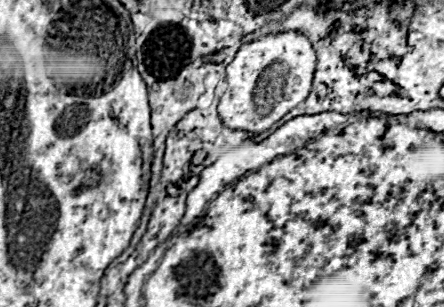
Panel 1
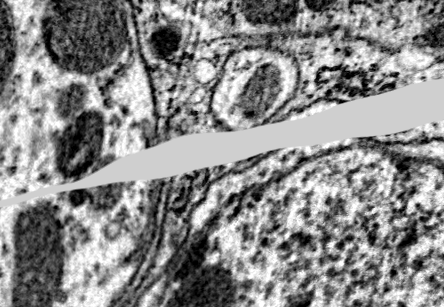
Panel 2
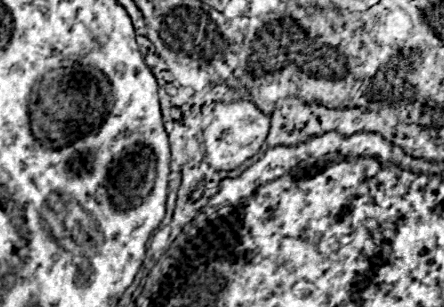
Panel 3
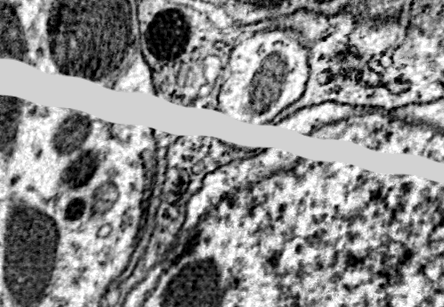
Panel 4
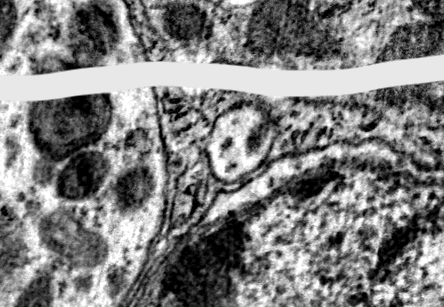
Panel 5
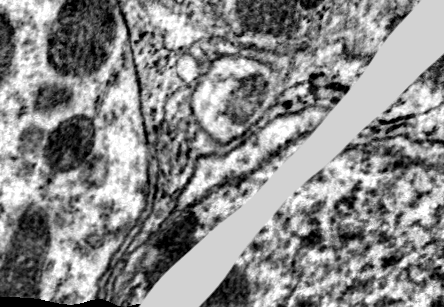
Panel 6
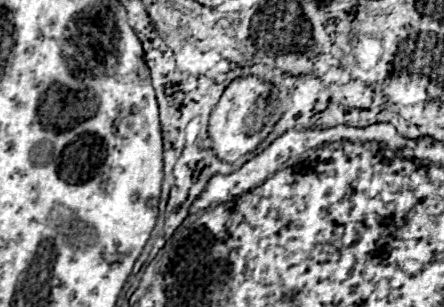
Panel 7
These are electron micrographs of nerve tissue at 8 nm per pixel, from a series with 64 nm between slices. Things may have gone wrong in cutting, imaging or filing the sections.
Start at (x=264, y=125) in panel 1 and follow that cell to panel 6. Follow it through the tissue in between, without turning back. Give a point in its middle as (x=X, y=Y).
(x=234, y=95)

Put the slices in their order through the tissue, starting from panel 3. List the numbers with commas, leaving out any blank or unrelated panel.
3, 5, 7, 6, 2, 4, 1

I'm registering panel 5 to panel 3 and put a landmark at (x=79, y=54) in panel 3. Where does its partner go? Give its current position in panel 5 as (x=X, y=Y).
(x=78, y=41)

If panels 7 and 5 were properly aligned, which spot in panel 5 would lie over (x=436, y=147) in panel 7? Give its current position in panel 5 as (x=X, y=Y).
(x=437, y=160)

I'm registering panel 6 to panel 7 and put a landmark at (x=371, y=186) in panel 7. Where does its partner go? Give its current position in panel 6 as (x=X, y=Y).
(x=383, y=199)

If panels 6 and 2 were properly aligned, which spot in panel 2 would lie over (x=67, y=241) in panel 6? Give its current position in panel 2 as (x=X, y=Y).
(x=83, y=271)

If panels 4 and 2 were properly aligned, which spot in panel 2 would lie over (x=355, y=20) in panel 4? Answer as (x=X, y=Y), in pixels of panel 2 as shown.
(x=352, y=23)

